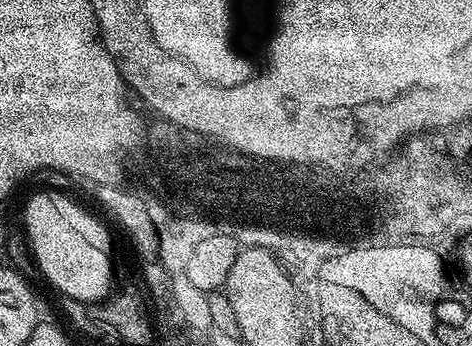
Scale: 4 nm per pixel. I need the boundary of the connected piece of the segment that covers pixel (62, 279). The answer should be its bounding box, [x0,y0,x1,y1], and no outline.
[25,190,113,304]

